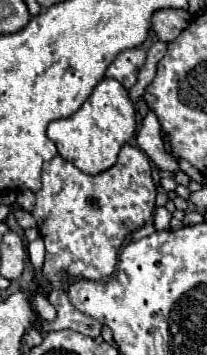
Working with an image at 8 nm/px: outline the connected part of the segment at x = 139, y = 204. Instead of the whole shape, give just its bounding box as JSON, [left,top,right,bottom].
[32,143,156,339]

